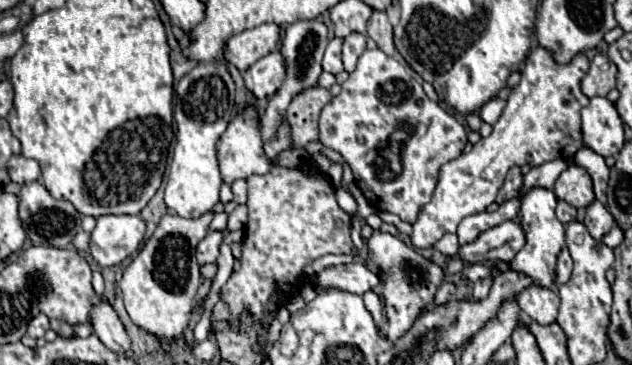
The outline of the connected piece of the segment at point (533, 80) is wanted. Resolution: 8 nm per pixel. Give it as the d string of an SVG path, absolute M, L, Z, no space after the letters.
M534 48L524 64L522 80L512 90L508 104L492 128L492 134L480 138L470 152L444 164L438 172L438 184L428 204L422 206L416 222L412 224L412 246L432 248L448 232L456 232L458 224L476 212L484 212L494 200L512 166L540 166L554 158L572 160L582 148L580 108L588 98L580 92L580 80L588 72L588 58L578 52L568 64L554 60L550 50Z

